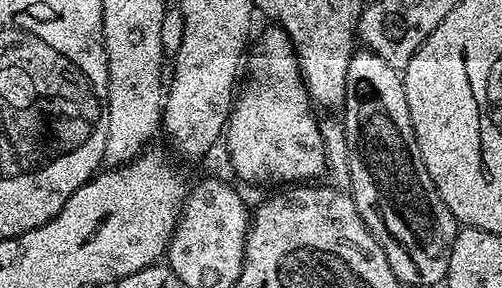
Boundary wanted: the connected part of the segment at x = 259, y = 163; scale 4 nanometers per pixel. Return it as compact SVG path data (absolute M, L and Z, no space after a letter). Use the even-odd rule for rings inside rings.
M269 26L269 29L261 36L261 41L257 44L257 49L248 57L247 68L249 64L249 81L245 84L245 89L240 89L239 95L236 97L233 105L233 110L229 114L229 123L225 125L223 133L223 145L229 151L229 164L237 171L237 176L241 180L246 180L249 184L277 184L273 186L292 186L298 182L309 182L322 171L323 173L327 168L327 161L325 158L325 143L321 137L321 125L318 117L313 117L315 113L314 105L309 98L309 90L305 87L305 81L301 75L301 65L297 59L297 50L293 47L293 42L290 40L289 35L284 30L276 26Z

